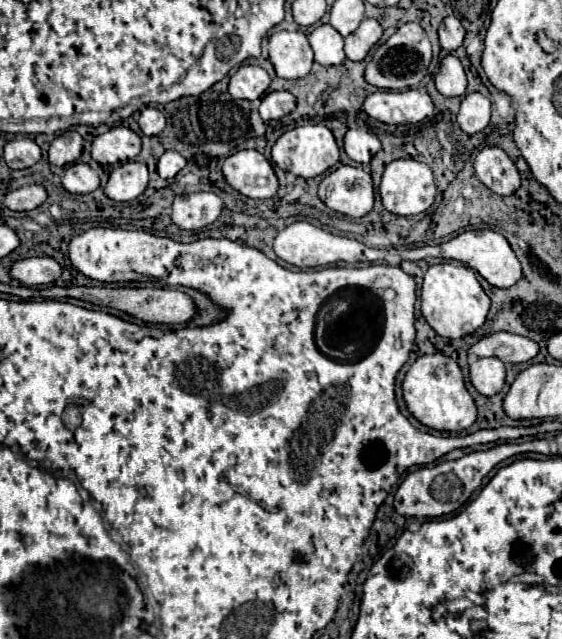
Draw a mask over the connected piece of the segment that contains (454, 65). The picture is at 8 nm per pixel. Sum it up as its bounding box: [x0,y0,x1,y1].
[435,56,467,96]

